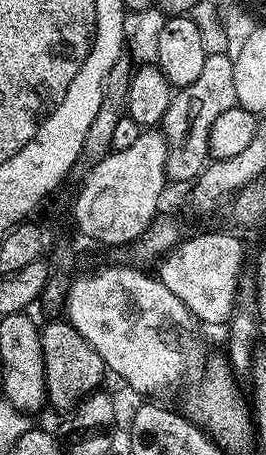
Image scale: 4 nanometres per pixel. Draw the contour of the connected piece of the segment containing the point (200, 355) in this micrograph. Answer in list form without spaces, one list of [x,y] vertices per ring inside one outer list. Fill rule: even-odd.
[[[109,265],[106,269],[97,269],[72,282],[63,309],[79,335],[83,335],[83,339],[87,339],[87,343],[99,351],[99,359],[103,359],[106,370],[112,376],[114,373],[122,377],[137,393],[169,393],[188,377],[196,378],[207,364],[205,345],[197,334],[198,322],[152,272],[144,273],[127,265]]]

